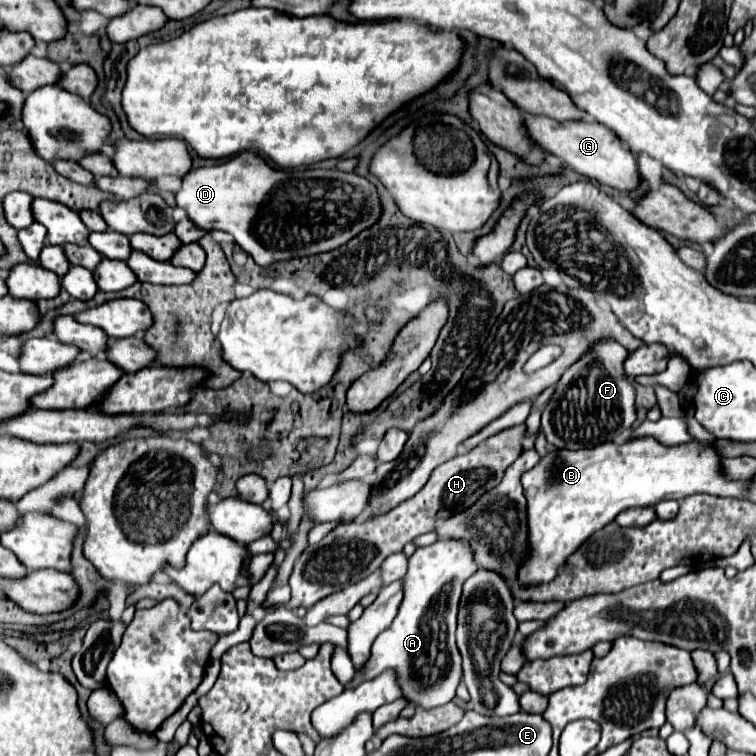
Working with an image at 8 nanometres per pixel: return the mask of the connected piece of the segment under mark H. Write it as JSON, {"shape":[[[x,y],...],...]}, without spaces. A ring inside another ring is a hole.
{"shape":[[[525,424],[501,430],[499,434],[475,446],[471,452],[455,456],[449,462],[437,466],[423,490],[417,496],[401,502],[397,508],[381,516],[369,518],[365,522],[343,524],[329,536],[325,536],[319,544],[307,546],[305,554],[301,554],[289,578],[291,602],[287,604],[287,608],[311,608],[325,596],[339,592],[351,584],[357,584],[359,580],[373,574],[389,554],[401,552],[403,546],[415,536],[435,530],[437,522],[445,522],[445,518],[451,518],[473,506],[485,494],[485,490],[491,490],[501,482],[505,470],[519,458],[525,434]]]}

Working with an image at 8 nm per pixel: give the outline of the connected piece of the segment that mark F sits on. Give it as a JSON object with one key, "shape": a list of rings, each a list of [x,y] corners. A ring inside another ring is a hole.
{"shape":[[[605,340],[593,346],[589,354],[561,376],[557,392],[541,416],[541,430],[547,442],[567,450],[593,448],[603,442],[623,442],[625,434],[631,432],[631,424],[637,420],[633,380],[623,370],[627,356],[629,352],[621,344]]]}

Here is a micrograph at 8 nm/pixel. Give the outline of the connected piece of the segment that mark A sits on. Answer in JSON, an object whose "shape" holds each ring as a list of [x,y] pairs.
{"shape":[[[441,538],[431,546],[417,548],[417,552],[409,558],[409,572],[403,580],[403,602],[399,606],[399,614],[395,616],[393,624],[383,630],[371,648],[371,658],[367,660],[365,668],[355,674],[353,682],[347,688],[355,688],[357,684],[375,678],[387,668],[393,668],[399,676],[399,684],[403,688],[403,696],[419,706],[419,708],[435,708],[447,704],[455,696],[455,688],[461,680],[461,654],[455,646],[455,626],[457,626],[457,608],[461,598],[463,582],[477,572],[477,564],[473,560],[473,548],[467,540],[455,538]]]}

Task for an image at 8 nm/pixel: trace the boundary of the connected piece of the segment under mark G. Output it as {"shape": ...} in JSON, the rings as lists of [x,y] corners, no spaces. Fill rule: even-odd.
{"shape":[[[533,116],[527,120],[527,130],[531,138],[549,154],[559,156],[575,172],[597,180],[599,184],[611,186],[619,192],[631,192],[639,188],[641,174],[637,166],[637,156],[623,148],[621,140],[613,130],[601,126],[595,120],[577,120],[577,122],[557,122],[545,116]]]}

